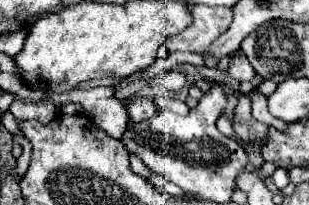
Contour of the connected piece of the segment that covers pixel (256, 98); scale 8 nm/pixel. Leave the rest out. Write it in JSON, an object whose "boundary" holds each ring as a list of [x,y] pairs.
{"boundary":[[[254,89],[250,94],[252,116],[256,120],[266,123],[270,126],[275,127],[279,131],[284,132],[287,129],[288,123],[284,122],[283,120],[274,118],[272,115],[270,115],[267,108],[267,98],[256,91],[257,90]]]}

